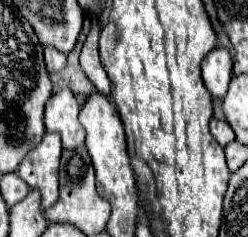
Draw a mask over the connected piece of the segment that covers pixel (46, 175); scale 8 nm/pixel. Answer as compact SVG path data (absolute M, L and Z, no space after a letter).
M46 132L42 142L24 156L18 166L18 176L30 186L40 190L42 212L58 200L58 164L60 164L62 144L60 136Z

